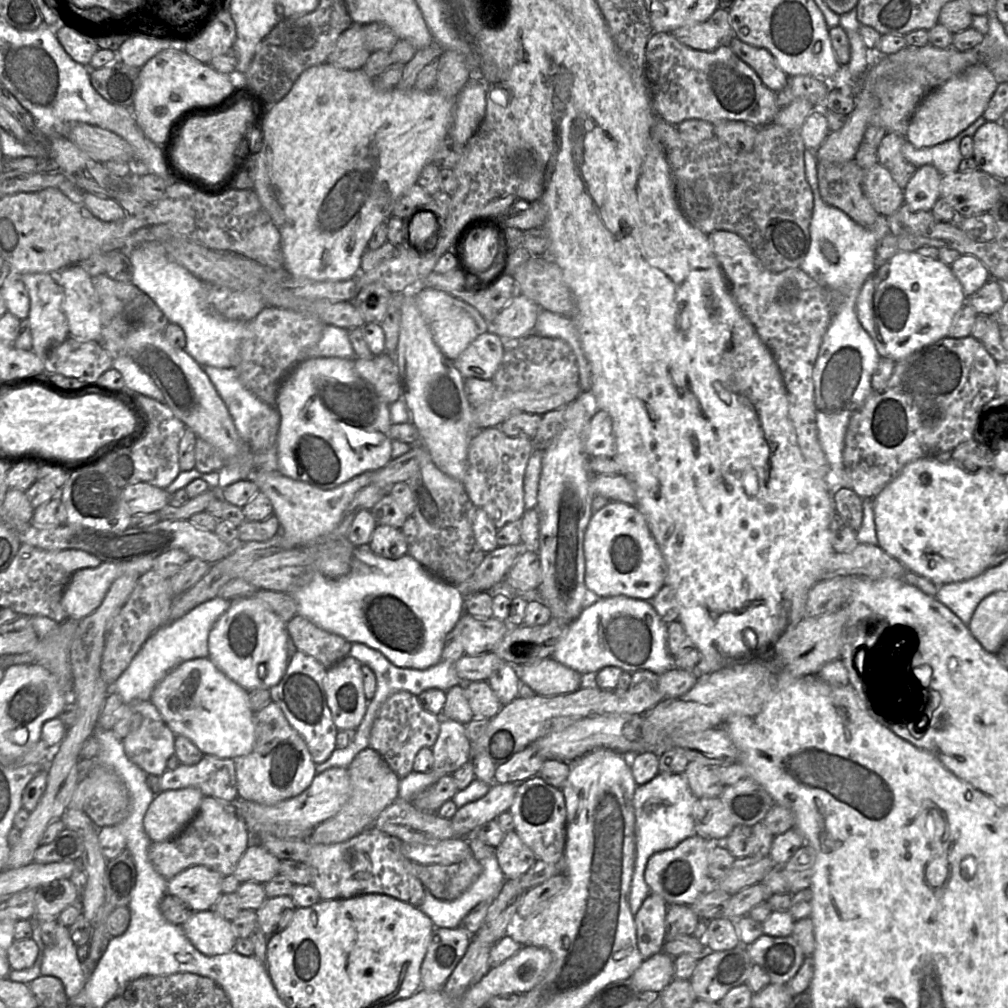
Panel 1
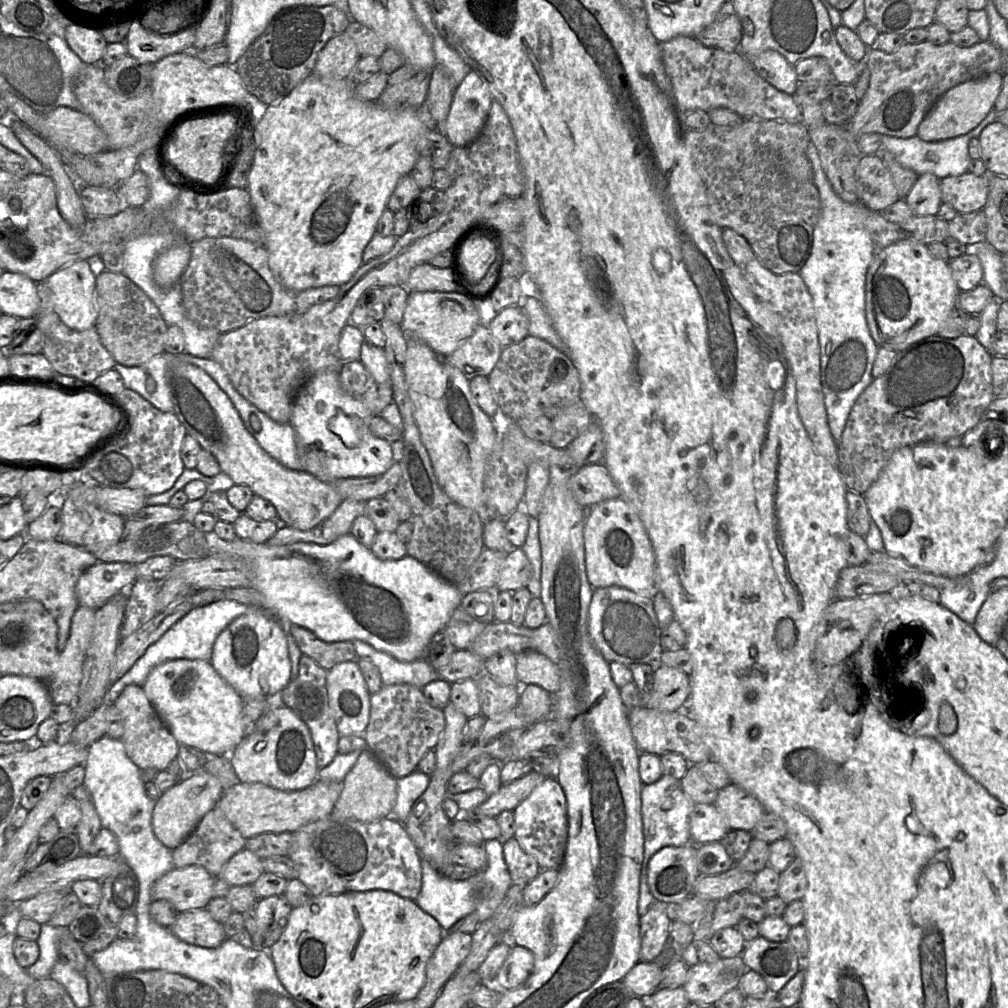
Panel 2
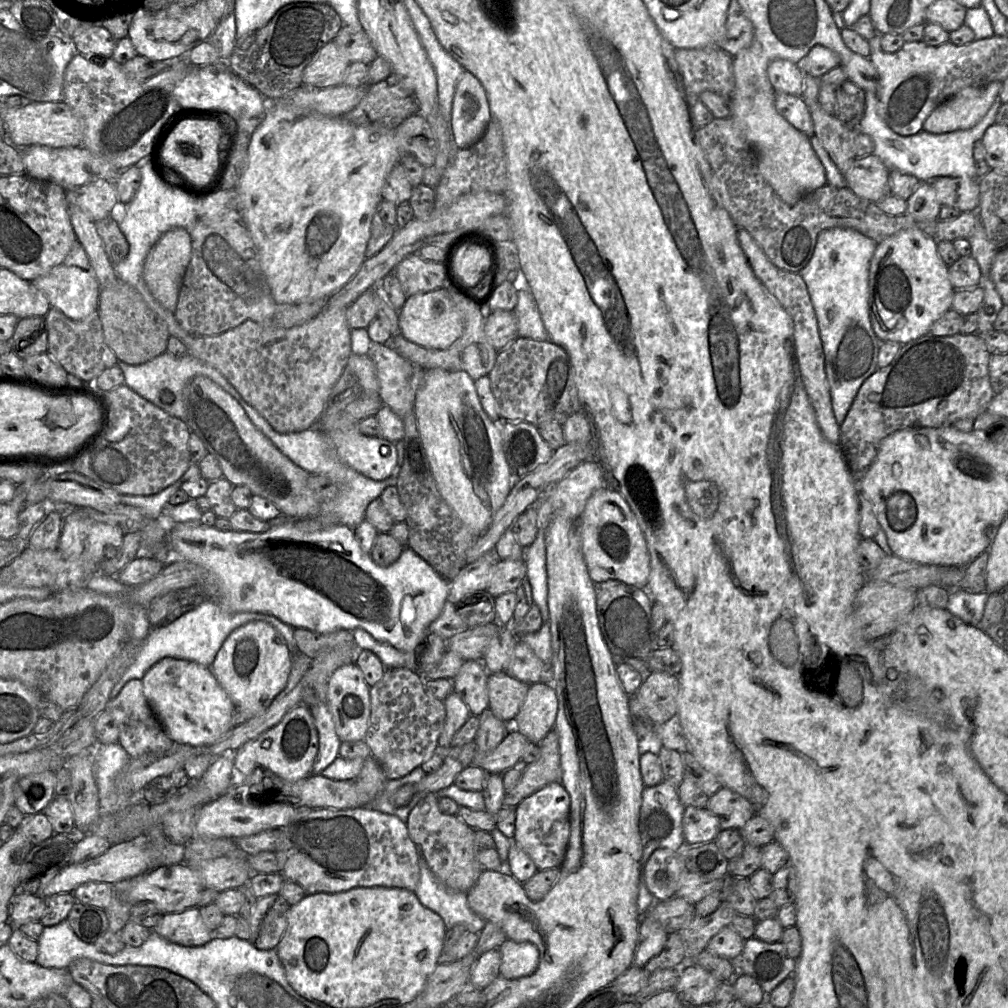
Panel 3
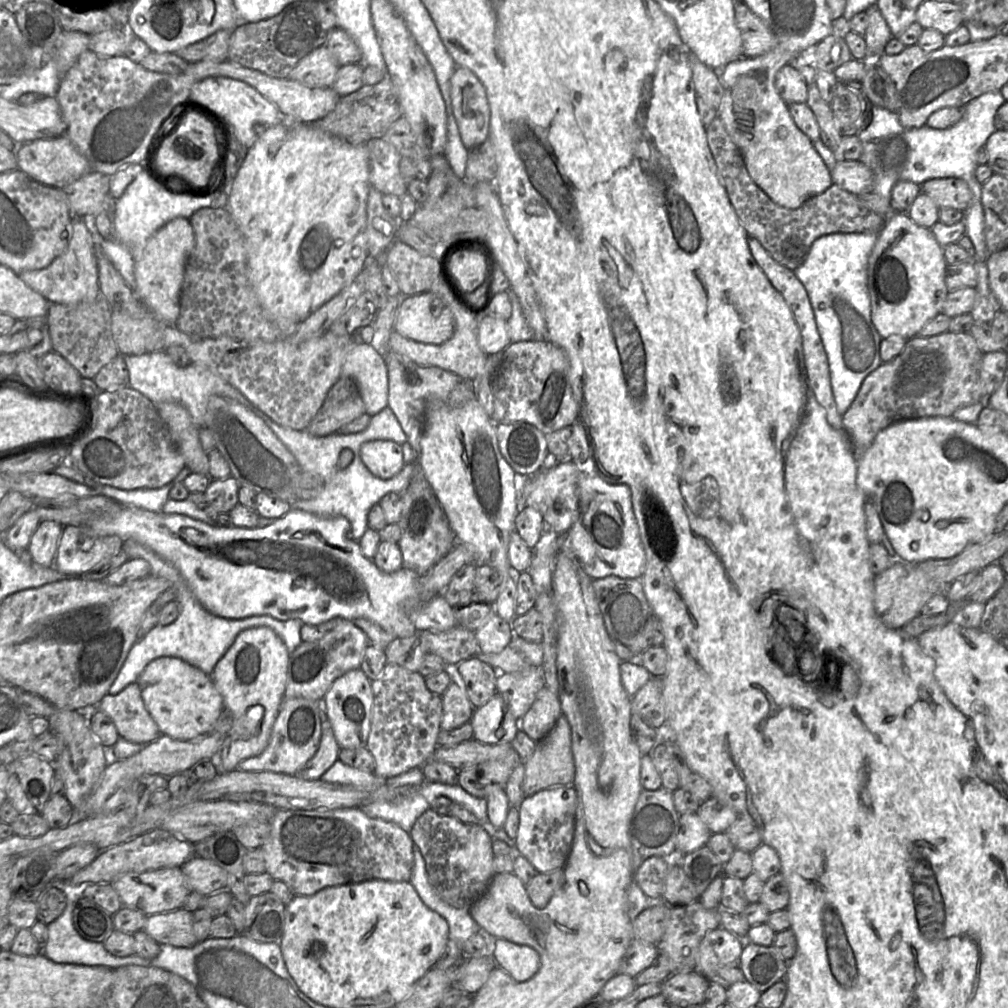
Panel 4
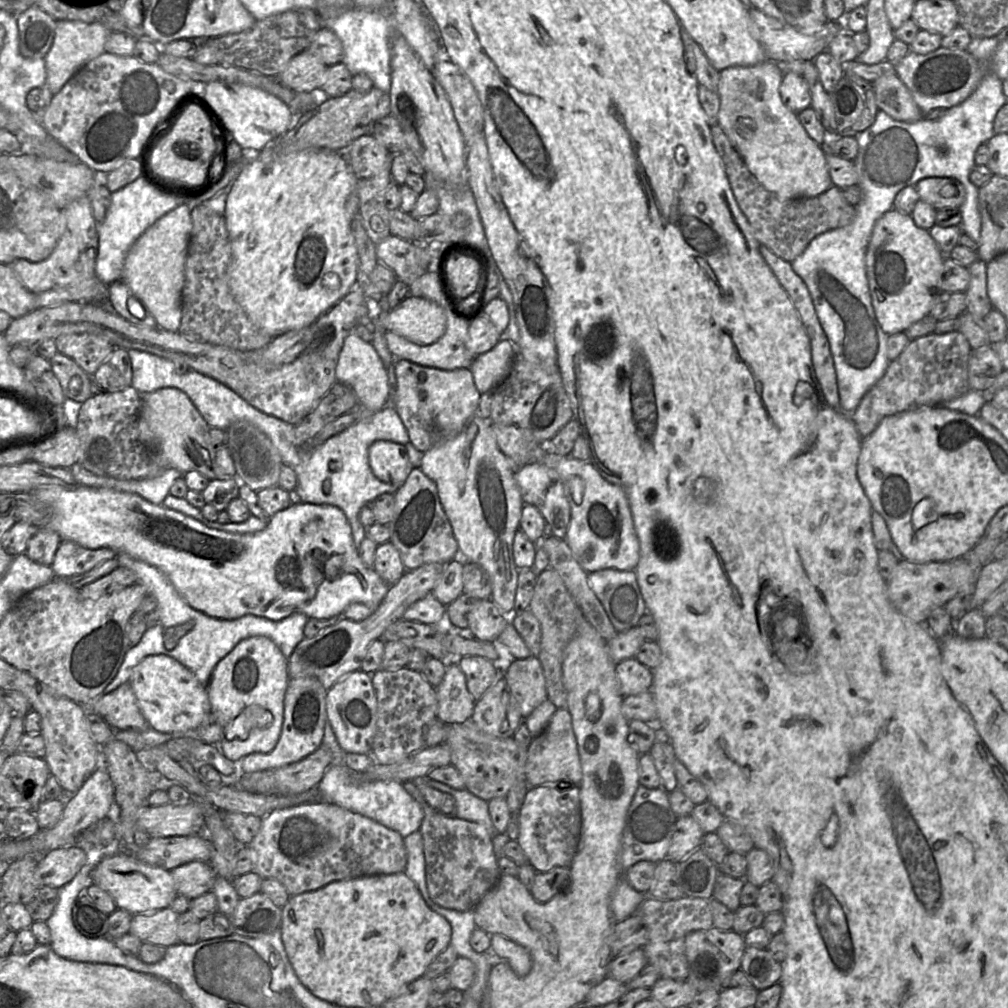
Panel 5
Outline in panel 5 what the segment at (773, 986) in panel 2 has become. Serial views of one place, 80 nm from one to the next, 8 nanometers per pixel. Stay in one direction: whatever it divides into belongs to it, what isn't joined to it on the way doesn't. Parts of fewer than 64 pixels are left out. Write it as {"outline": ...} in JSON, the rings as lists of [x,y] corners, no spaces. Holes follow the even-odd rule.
{"outline":[[[746,946],[740,968],[758,991],[779,983],[782,975],[782,965],[767,948]]]}

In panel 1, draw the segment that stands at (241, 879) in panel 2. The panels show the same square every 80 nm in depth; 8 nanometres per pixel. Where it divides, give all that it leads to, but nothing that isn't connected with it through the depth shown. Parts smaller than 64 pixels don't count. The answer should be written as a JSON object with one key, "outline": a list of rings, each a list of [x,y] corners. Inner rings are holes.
{"outline":[[[251,842],[240,858],[233,875],[242,883],[264,884],[279,874],[280,860],[264,847]]]}

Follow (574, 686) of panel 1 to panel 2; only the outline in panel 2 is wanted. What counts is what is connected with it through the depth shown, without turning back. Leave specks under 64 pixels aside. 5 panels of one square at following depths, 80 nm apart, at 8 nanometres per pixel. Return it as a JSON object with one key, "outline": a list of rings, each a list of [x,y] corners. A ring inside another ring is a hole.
{"outline":[[[535,650],[516,655],[516,674],[520,685],[538,685],[555,695],[560,688],[558,666]]]}

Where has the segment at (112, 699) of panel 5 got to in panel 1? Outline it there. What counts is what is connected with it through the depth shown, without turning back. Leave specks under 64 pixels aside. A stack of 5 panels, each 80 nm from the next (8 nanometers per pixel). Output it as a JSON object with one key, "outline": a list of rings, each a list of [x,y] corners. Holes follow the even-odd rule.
{"outline":[[[132,701],[131,729],[122,739],[127,757],[148,775],[160,776],[167,769],[167,760],[175,753],[175,734],[168,727],[158,709],[150,701]]]}

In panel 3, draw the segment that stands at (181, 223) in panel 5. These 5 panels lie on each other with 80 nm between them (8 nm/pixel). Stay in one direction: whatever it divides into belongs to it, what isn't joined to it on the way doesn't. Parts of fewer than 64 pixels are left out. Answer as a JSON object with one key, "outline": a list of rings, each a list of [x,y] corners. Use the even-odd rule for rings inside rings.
{"outline":[[[184,228],[164,233],[149,251],[144,264],[144,280],[152,296],[166,309],[175,312],[181,283],[192,256],[192,238]]]}

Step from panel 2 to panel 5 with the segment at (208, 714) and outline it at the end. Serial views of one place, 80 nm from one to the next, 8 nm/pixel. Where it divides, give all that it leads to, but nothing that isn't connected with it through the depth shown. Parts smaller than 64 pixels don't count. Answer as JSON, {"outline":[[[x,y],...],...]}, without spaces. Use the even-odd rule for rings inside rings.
{"outline":[[[159,654],[145,657],[134,669],[129,682],[138,706],[150,728],[160,733],[193,733],[211,712],[207,687],[174,658]]]}

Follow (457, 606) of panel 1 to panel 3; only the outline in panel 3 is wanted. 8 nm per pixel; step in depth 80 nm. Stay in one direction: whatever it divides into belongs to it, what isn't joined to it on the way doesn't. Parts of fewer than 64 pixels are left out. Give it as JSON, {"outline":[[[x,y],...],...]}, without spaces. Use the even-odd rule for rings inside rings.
{"outline":[[[288,519],[267,531],[253,533],[221,531],[199,522],[180,522],[172,525],[169,544],[177,559],[199,565],[214,576],[214,585],[203,585],[200,589],[209,600],[217,601],[228,611],[268,614],[293,628],[306,628],[320,634],[362,628],[375,639],[404,653],[413,652],[423,640],[449,595],[449,582],[410,548],[405,547],[392,565],[379,566],[361,549],[354,530],[342,524],[303,531],[296,526],[295,520]]]}

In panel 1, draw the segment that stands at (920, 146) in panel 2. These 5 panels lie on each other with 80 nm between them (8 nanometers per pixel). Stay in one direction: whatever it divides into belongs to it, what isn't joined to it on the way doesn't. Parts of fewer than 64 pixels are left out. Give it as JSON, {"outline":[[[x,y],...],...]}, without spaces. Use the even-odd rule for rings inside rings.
{"outline":[[[983,116],[979,117],[970,127],[955,138],[929,148],[916,148],[907,139],[902,147],[906,160],[917,168],[929,164],[937,168],[942,175],[958,172],[961,160],[964,158],[960,143],[964,137],[973,137],[983,124],[988,122]]]}

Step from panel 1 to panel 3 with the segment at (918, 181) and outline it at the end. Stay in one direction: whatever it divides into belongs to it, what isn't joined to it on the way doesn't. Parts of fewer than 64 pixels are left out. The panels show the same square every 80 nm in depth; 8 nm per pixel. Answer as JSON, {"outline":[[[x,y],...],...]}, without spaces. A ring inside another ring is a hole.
{"outline":[[[921,182],[907,200],[907,214],[919,222],[934,222],[939,219],[941,203],[931,182]]]}

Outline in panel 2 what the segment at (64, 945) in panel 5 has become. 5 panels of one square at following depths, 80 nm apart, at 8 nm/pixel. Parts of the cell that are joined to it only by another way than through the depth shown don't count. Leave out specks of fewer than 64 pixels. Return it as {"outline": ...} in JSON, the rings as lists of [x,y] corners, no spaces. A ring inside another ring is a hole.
{"outline":[[[41,924],[41,931],[36,940],[39,946],[37,961],[27,968],[28,974],[36,979],[49,977],[55,963],[60,959],[58,941],[63,935],[71,935],[66,927],[54,927]]]}

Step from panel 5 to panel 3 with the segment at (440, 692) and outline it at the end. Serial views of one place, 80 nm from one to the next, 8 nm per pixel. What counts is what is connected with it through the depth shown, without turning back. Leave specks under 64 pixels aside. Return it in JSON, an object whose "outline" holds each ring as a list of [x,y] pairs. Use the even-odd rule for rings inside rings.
{"outline":[[[454,691],[443,702],[446,710],[446,718],[440,732],[440,737],[438,738],[438,750],[440,752],[445,752],[451,748],[454,735],[472,715],[466,703]]]}

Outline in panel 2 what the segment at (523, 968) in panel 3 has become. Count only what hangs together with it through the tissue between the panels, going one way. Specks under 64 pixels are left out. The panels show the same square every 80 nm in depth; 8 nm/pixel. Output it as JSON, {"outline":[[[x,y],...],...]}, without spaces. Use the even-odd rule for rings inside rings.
{"outline":[[[512,945],[511,951],[505,959],[502,967],[493,979],[491,985],[485,985],[491,990],[502,991],[515,988],[527,980],[534,967],[534,957],[532,952],[518,945]]]}

